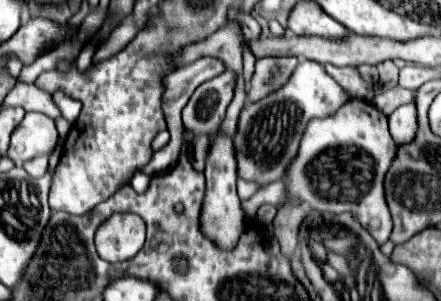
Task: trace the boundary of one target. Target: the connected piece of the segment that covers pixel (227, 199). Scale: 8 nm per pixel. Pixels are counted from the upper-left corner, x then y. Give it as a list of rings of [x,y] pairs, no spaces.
[[[216,137],[206,159],[206,195],[200,213],[200,229],[220,249],[234,249],[236,241],[240,239],[240,233],[244,233],[250,223],[252,219],[244,213],[236,195],[236,159],[232,139]]]

